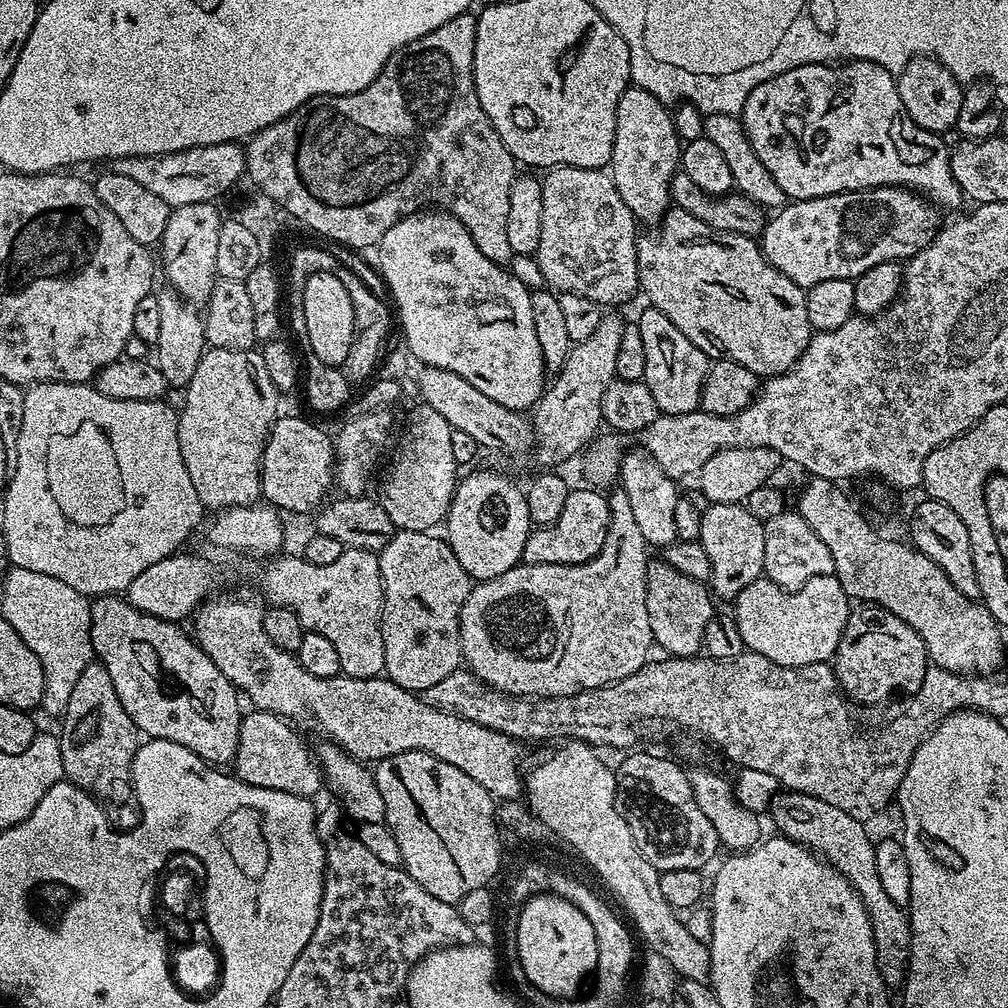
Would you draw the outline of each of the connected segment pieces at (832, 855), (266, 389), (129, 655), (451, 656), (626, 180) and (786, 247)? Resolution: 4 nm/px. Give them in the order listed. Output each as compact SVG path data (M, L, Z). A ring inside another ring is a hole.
M781 790L772 799L770 817L776 823L775 831L815 852L817 856L828 861L854 886L854 890L862 898L872 923L874 946L878 958L878 970L885 984L889 986L903 985L908 975L908 951L912 945L912 924L908 921L907 911L895 904L886 894L882 882L878 879L878 869L874 862L876 844L868 837L865 821L850 818L850 814L830 806L830 802L822 802L822 798L814 798L810 794Z
M208 348L182 395L184 405L179 405L176 421L178 446L182 450L182 462L186 462L186 471L190 473L190 482L194 482L194 490L198 490L198 498L204 503L205 509L223 510L257 503L261 499L260 459L272 423L281 411L282 400L274 382L270 382L263 355L256 350L243 352Z
M120 594L97 596L91 601L91 607L89 638L95 659L106 666L106 674L110 674L110 682L114 682L118 702L122 702L122 710L130 714L136 729L153 740L178 742L213 766L231 765L236 758L240 737L241 697L226 674L222 674L222 670L218 670L212 659L196 645L195 639L185 629L184 633L179 623L139 612Z
M393 531L384 541L378 555L384 583L384 601L380 615L382 646L386 646L384 672L387 679L406 691L423 694L430 690L430 686L442 682L442 678L454 674L461 667L460 615L474 581L466 574L466 570L462 570L462 562L454 558L454 550L447 539L440 537L439 540L431 531Z
M635 86L628 87L622 98L618 98L610 175L618 194L622 194L622 202L626 202L637 221L645 220L648 226L655 225L668 211L672 178L680 168L682 139L668 112L671 112L669 105L664 101Z
M899 186L792 200L765 223L758 243L764 256L790 282L805 290L826 278L855 280L879 264L916 256L942 227L941 213L919 193Z

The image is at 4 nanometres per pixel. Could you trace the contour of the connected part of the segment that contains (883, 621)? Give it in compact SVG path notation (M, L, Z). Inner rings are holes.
M856 606L848 613L846 630L838 642L838 650L831 661L832 669L840 683L840 690L849 701L860 704L880 704L891 692L911 694L922 686L922 678L926 678L926 670L930 667L928 651L918 638L918 634L902 618L890 614L884 608L875 606Z

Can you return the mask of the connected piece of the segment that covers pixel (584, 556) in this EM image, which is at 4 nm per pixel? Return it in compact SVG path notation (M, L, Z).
M592 486L573 487L569 491L562 514L554 522L533 527L526 538L523 563L526 564L581 564L594 558L602 550L610 526L610 506L603 491Z

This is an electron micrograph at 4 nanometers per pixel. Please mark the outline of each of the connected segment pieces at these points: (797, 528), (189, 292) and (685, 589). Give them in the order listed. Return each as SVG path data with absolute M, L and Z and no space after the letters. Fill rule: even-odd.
M795 510L777 511L776 516L764 521L764 537L766 538L766 558L764 559L764 576L774 581L779 588L795 590L810 578L831 576L834 573L834 558L830 558L830 550L814 530Z
M210 203L173 208L166 222L164 236L158 245L158 260L159 263L160 260L164 263L167 287L193 306L207 305L218 279L218 230L222 223L222 215L220 216L216 207L215 203Z
M663 558L649 559L646 570L646 610L650 614L650 630L655 647L672 658L691 658L704 647L704 635L710 618L713 593L707 583L686 578Z

